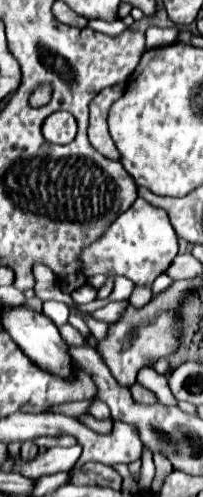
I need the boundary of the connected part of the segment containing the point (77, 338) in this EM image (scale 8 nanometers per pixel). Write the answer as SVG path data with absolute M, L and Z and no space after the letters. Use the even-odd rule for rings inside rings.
M71 324L59 326L59 332L61 332L63 340L65 340L69 346L83 346L83 344L85 344L85 338L83 338Z

